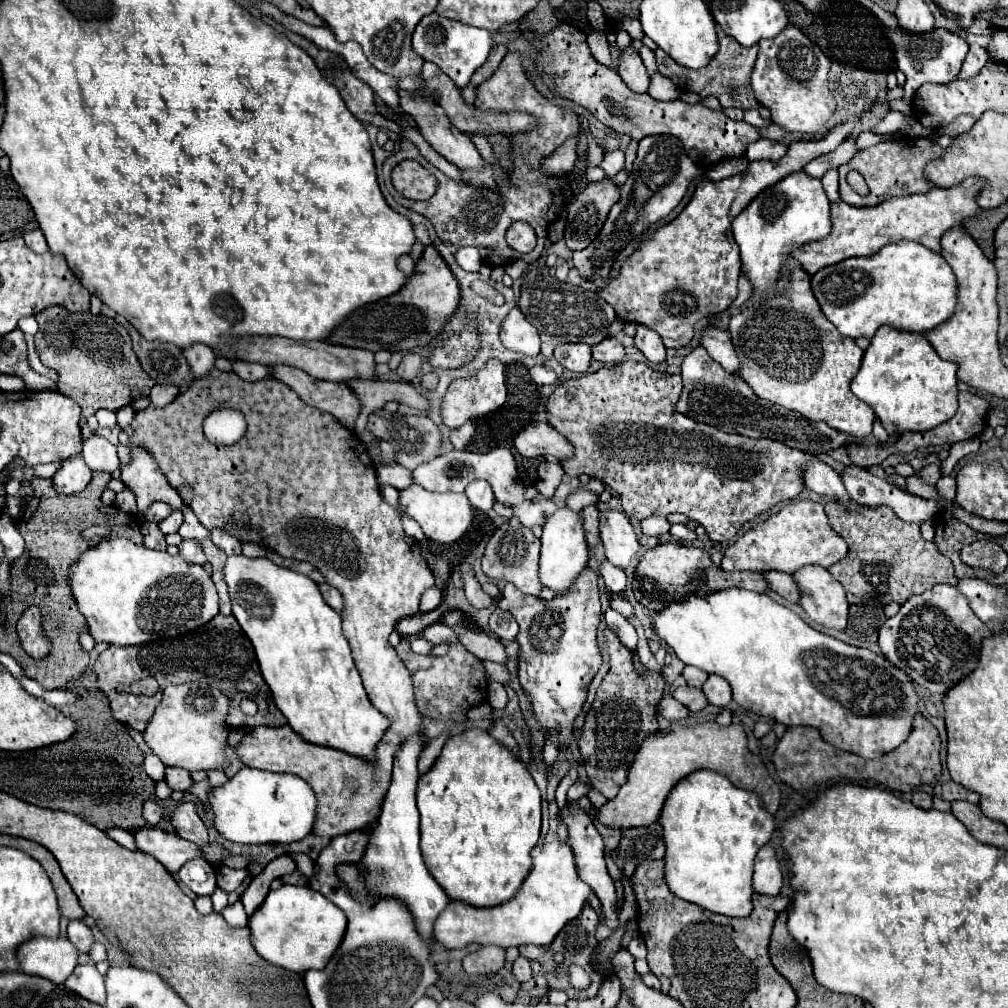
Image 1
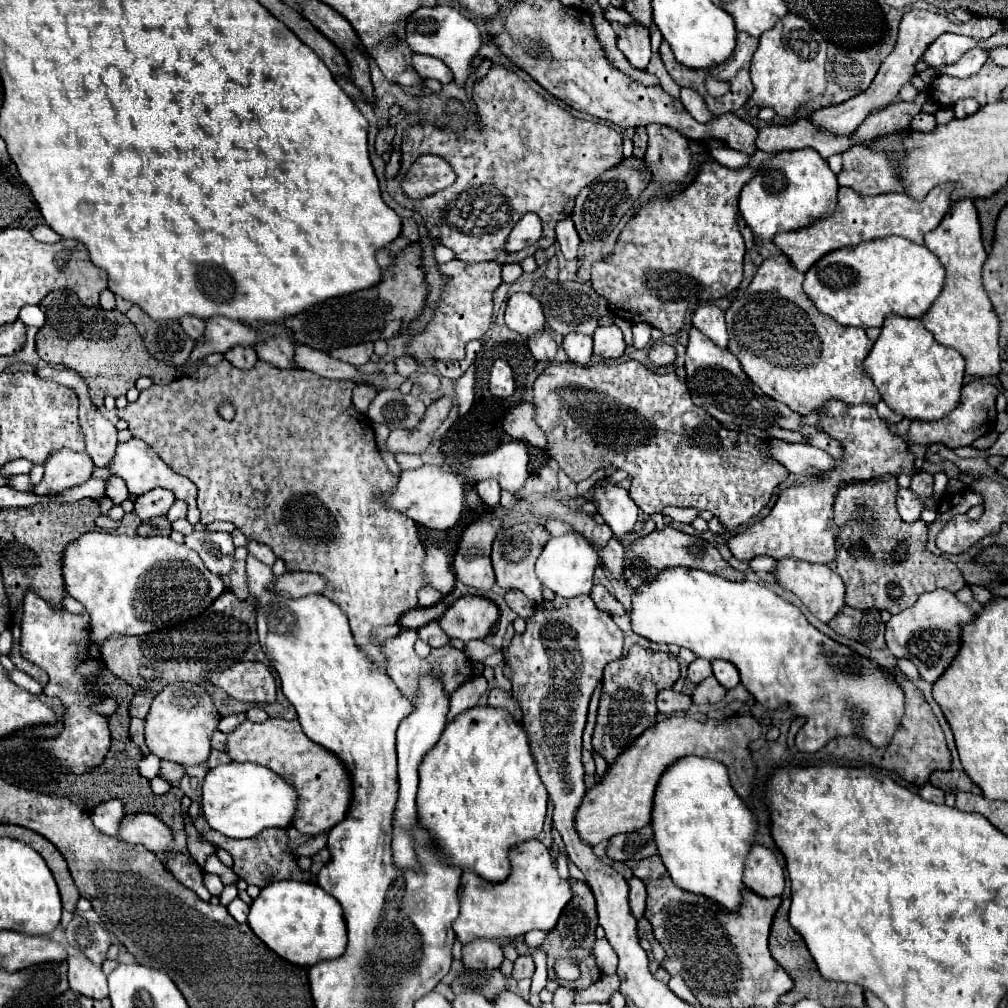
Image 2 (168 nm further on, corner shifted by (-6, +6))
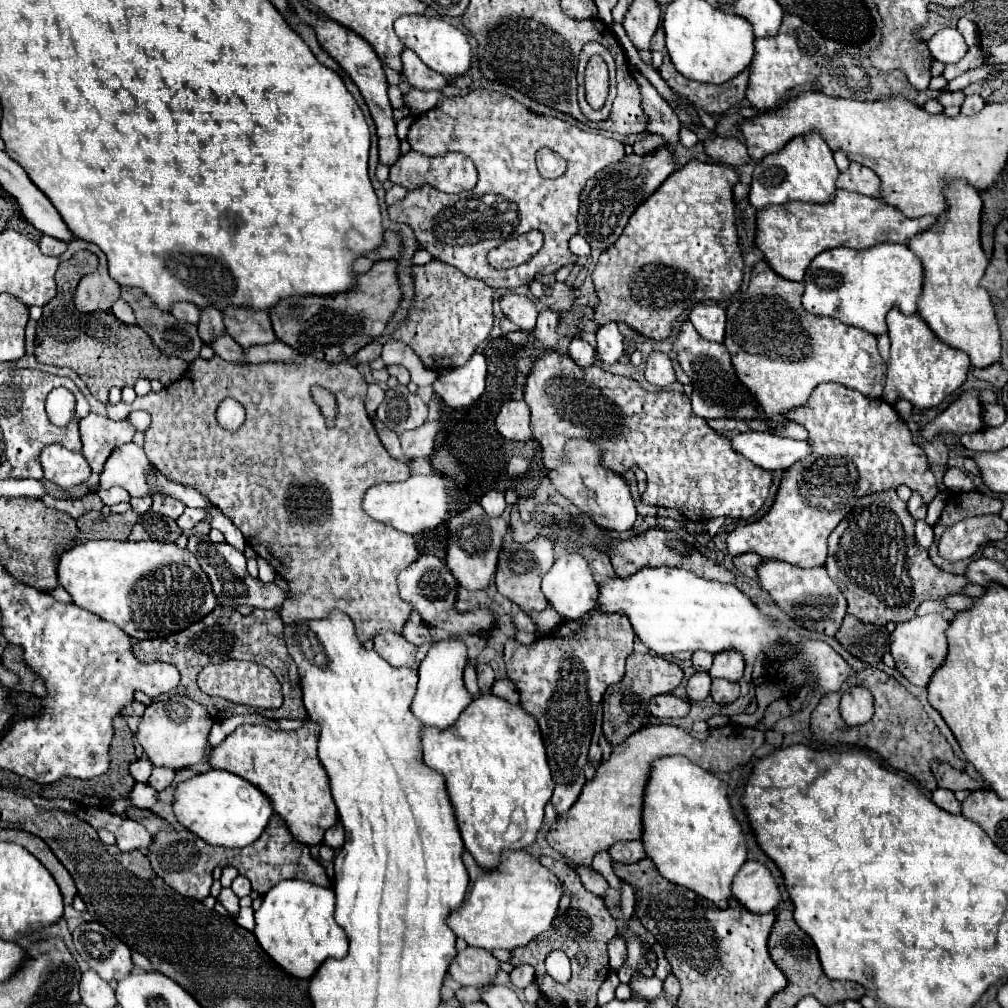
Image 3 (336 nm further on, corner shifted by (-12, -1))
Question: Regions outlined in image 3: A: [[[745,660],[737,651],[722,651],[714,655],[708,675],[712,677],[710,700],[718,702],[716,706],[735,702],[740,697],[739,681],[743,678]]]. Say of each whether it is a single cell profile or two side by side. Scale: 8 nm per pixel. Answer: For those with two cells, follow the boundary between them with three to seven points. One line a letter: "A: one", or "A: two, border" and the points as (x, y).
A: two, border (712, 678), (724, 677), (730, 681), (738, 682)

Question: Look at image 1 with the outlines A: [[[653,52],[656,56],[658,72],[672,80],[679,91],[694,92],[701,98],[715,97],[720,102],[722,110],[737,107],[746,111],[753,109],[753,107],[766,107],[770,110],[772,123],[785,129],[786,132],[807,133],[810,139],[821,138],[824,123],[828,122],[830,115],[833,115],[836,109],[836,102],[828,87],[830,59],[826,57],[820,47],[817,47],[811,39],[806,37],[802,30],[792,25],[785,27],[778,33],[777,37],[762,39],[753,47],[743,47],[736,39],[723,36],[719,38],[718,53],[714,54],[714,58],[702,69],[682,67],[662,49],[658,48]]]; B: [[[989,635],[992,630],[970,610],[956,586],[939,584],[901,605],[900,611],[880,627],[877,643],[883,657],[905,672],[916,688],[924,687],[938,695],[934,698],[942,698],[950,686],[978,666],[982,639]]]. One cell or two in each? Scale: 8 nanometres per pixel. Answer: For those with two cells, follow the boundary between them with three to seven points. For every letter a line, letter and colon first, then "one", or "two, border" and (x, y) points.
A: two, border (757, 45), (757, 55), (753, 69), (749, 74), (749, 80), (753, 96), (759, 105)
B: one

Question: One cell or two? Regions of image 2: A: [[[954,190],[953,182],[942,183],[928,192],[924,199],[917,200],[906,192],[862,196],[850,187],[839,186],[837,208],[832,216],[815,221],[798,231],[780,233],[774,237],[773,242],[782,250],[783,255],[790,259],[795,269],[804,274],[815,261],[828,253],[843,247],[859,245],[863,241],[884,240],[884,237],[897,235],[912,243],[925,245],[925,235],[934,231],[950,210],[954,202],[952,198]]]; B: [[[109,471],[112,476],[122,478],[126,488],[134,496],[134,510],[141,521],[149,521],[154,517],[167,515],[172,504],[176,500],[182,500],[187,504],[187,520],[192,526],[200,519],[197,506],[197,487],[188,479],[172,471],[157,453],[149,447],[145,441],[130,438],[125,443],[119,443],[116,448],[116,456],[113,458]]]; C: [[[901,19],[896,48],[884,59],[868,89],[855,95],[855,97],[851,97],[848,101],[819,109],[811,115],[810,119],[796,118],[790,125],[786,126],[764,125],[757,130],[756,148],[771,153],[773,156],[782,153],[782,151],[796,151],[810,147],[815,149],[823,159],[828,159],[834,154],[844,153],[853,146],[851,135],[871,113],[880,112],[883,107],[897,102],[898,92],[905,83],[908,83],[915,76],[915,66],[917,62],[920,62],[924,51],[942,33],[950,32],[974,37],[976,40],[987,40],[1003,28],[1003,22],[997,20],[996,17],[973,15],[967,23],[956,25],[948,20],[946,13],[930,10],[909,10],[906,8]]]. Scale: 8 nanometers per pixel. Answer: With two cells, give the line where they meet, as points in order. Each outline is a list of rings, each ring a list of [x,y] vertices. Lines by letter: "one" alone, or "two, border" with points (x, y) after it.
A: one
B: two, border (134, 497), (161, 487), (168, 490), (177, 499)
C: two, border (810, 119), (821, 131), (834, 135), (850, 136)

